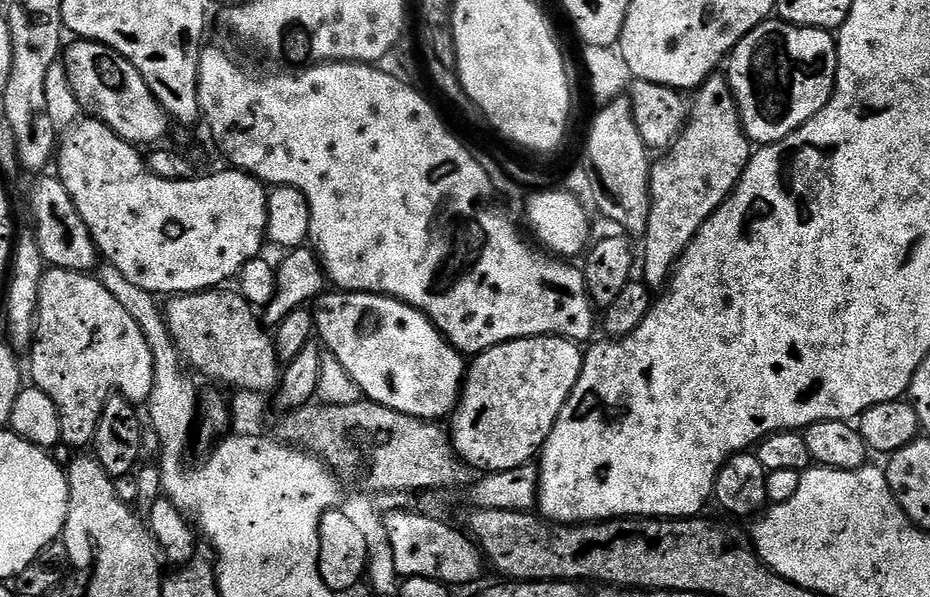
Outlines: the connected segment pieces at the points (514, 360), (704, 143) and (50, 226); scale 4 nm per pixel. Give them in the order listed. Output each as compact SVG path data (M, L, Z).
M527 336L480 353L467 365L460 401L450 417L450 439L454 450L470 467L484 474L514 470L535 461L578 382L583 365L581 345L561 336Z
M713 74L695 89L693 100L690 100L690 111L684 129L675 144L667 149L660 161L651 165L649 174L649 225L642 239L644 245L643 283L653 290L660 290L672 279L672 273L680 260L680 255L688 249L690 242L698 234L712 213L732 195L736 183L744 173L754 151L754 145L744 133L740 124L740 111L736 109L736 99L724 74Z
M41 175L32 184L32 189L28 192L28 212L32 215L31 231L36 237L36 245L42 254L45 265L53 268L61 268L62 270L70 270L71 272L91 273L98 264L98 249L90 230L86 226L86 222L82 222L82 214L78 214L78 206L74 206L74 202L70 198L70 194L66 190L66 186L55 175Z

